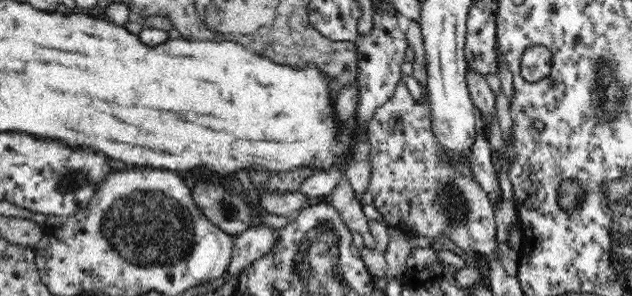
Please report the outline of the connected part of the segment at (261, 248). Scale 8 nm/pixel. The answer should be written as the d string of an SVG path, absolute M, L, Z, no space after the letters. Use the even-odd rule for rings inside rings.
M255 224L237 235L233 243L231 263L227 267L229 275L239 275L256 259L267 255L275 247L277 231L278 229Z

